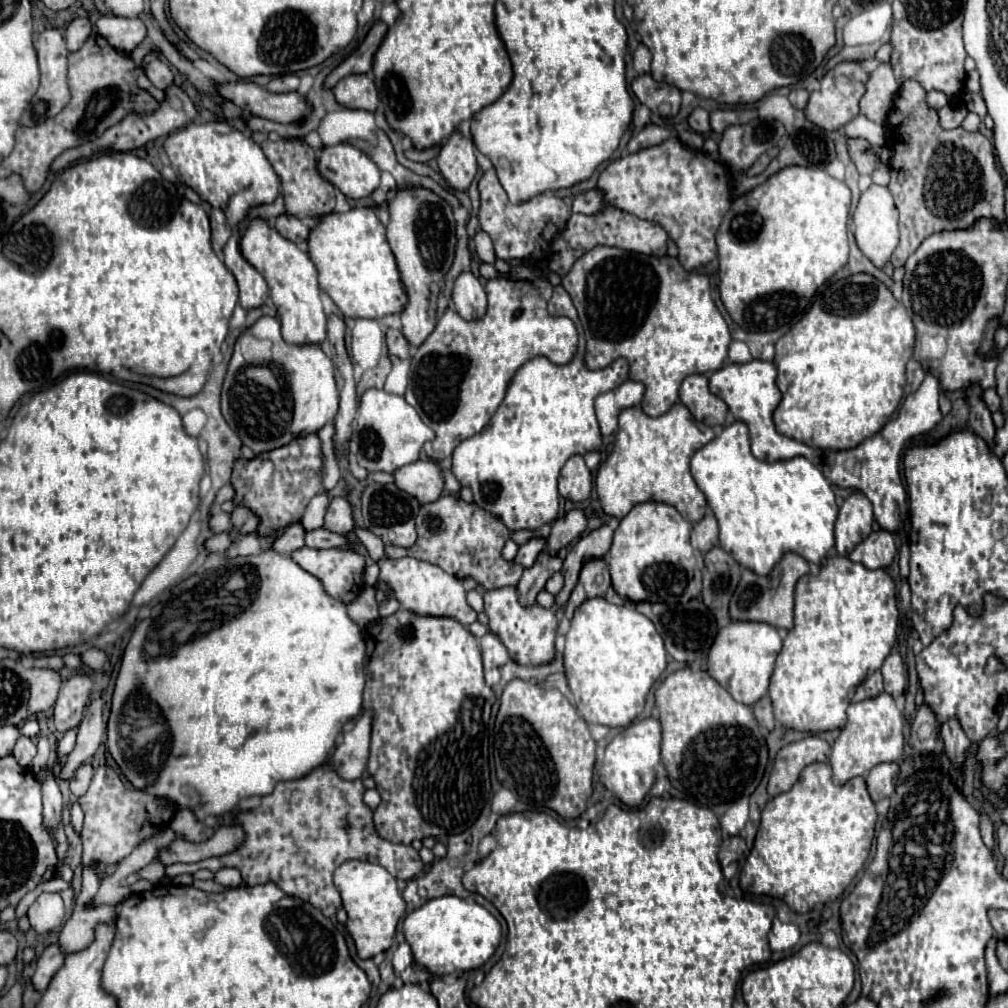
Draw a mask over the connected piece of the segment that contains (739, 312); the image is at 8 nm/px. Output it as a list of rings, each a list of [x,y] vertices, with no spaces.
[[[791,165],[765,183],[737,197],[717,229],[719,293],[731,319],[745,331],[773,331],[797,323],[815,291],[837,273],[849,257],[847,215],[851,205],[849,187],[817,167]]]

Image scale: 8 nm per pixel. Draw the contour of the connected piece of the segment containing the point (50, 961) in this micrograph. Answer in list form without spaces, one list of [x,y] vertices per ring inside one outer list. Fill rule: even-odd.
[[[59,943],[47,945],[45,951],[41,953],[41,957],[37,959],[37,969],[31,977],[31,983],[35,985],[37,991],[45,991],[47,985],[51,983],[51,979],[55,977],[55,973],[63,967],[65,963],[65,953],[61,951]]]

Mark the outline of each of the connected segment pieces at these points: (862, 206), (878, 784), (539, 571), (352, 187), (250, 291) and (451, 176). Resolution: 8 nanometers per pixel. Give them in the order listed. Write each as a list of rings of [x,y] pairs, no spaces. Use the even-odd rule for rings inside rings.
[[[871,185],[867,191],[861,193],[859,205],[853,213],[853,225],[855,225],[855,241],[857,247],[871,259],[875,267],[883,267],[891,253],[895,251],[899,243],[899,231],[897,231],[897,209],[893,203],[893,197],[887,187]]]
[[[897,763],[875,765],[867,775],[867,789],[869,789],[871,799],[879,801],[883,797],[891,797],[897,787],[897,775],[899,775]]]
[[[543,551],[535,565],[525,569],[519,583],[517,583],[517,597],[519,603],[523,607],[531,607],[535,605],[535,597],[539,591],[543,591],[545,581],[553,575],[553,573],[561,571],[563,561],[559,557],[547,557],[547,553]]]
[[[351,143],[323,147],[317,159],[317,171],[349,199],[371,195],[379,187],[377,165]]]
[[[233,233],[233,237],[227,241],[223,253],[225,253],[225,267],[233,273],[237,287],[239,287],[239,305],[247,311],[257,309],[265,305],[267,301],[267,283],[263,275],[251,267],[239,253],[239,235]]]
[[[455,131],[449,137],[449,141],[443,145],[437,157],[437,163],[439,163],[441,175],[445,177],[451,189],[467,191],[477,173],[473,141],[465,139],[459,131]]]

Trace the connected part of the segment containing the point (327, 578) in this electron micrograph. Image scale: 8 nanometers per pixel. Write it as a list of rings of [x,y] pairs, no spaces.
[[[303,547],[299,551],[295,551],[291,555],[295,559],[295,563],[299,567],[303,567],[307,573],[311,573],[313,577],[317,577],[323,583],[323,589],[327,595],[331,595],[333,599],[339,599],[343,603],[351,603],[363,589],[363,567],[365,567],[365,559],[363,555],[359,555],[355,549],[351,547],[343,547],[343,549],[309,549]]]

